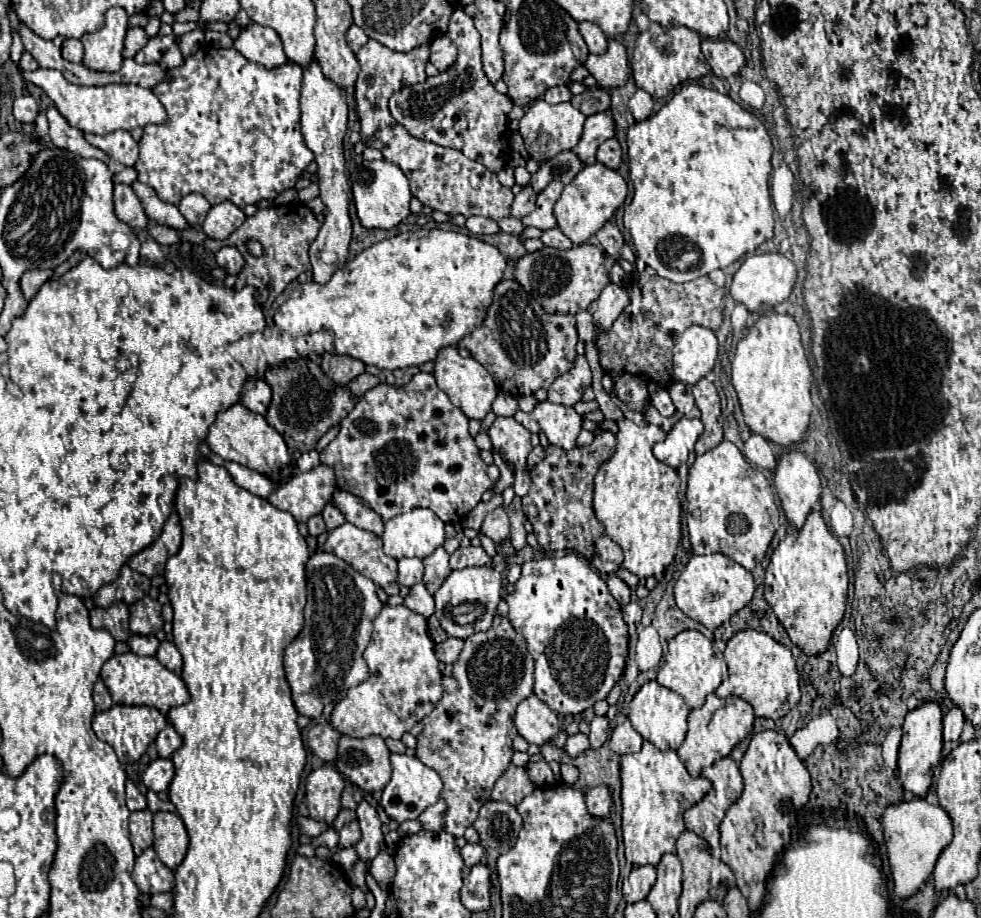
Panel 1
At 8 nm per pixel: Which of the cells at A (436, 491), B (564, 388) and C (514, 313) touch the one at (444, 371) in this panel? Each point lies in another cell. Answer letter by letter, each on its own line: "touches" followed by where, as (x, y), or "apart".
A: touches (448, 397)
B: apart
C: touches (486, 371)

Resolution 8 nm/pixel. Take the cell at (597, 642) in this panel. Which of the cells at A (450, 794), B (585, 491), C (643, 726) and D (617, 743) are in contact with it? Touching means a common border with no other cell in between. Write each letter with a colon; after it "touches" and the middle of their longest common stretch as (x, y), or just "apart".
A: touches (526, 649)
B: touches (590, 564)
C: apart
D: apart

